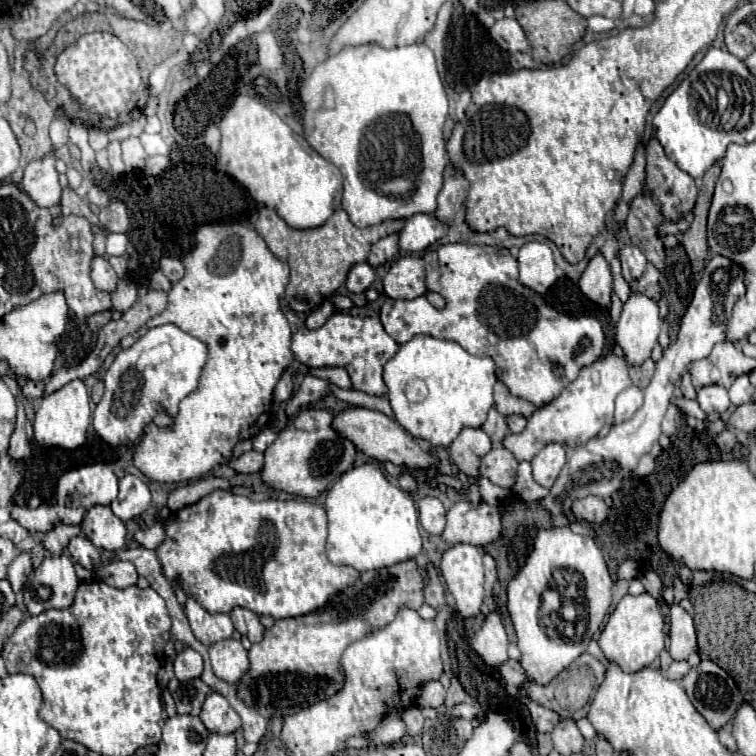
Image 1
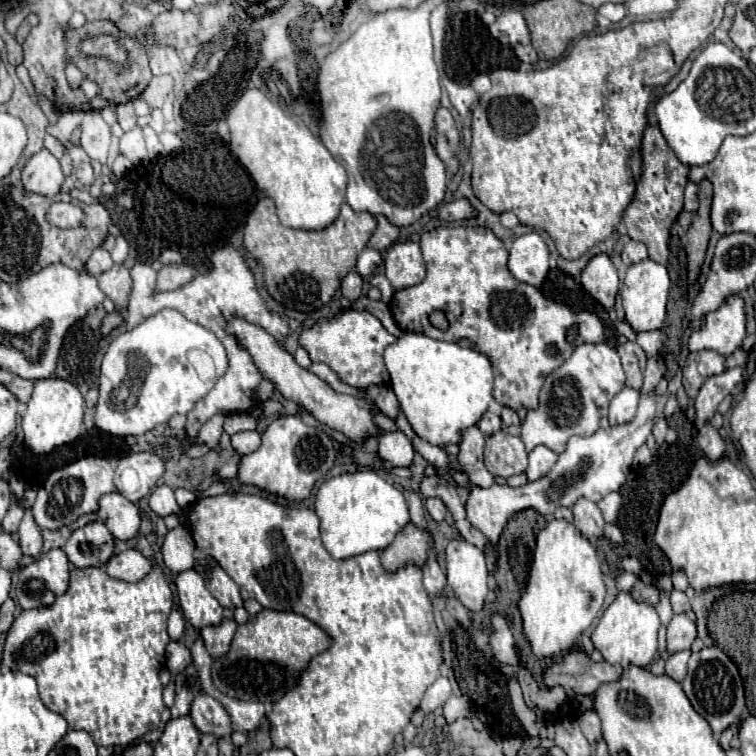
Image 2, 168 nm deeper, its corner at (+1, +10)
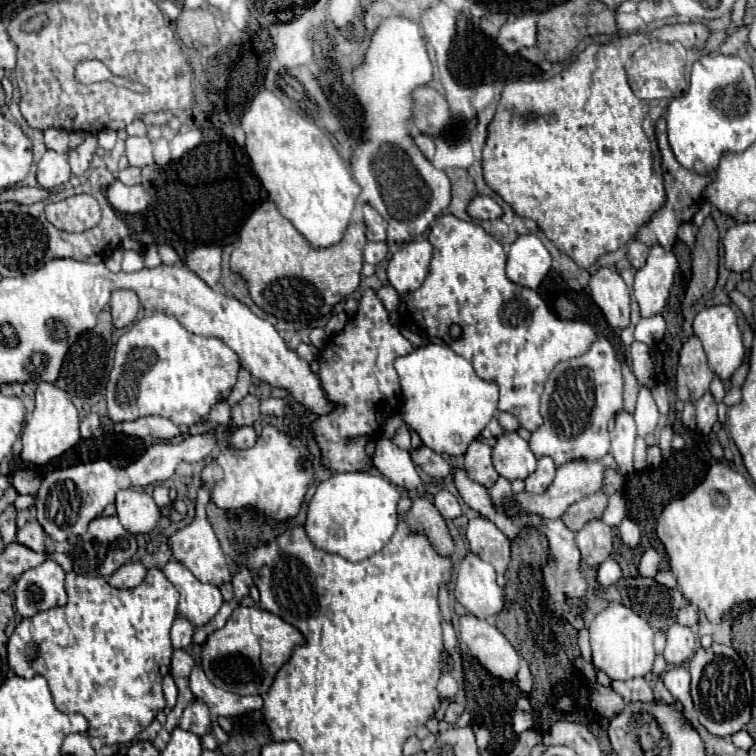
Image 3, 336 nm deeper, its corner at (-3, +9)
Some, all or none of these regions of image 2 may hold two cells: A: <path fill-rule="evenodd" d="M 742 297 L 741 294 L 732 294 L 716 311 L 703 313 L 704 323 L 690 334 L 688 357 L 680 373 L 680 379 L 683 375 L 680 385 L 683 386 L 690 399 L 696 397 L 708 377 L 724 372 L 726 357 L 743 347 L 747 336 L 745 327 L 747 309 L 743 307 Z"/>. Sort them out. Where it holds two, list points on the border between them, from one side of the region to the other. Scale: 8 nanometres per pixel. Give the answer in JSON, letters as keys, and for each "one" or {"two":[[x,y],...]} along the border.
{"A":{"two":[[687,352],[709,349],[715,350],[725,357]]}}

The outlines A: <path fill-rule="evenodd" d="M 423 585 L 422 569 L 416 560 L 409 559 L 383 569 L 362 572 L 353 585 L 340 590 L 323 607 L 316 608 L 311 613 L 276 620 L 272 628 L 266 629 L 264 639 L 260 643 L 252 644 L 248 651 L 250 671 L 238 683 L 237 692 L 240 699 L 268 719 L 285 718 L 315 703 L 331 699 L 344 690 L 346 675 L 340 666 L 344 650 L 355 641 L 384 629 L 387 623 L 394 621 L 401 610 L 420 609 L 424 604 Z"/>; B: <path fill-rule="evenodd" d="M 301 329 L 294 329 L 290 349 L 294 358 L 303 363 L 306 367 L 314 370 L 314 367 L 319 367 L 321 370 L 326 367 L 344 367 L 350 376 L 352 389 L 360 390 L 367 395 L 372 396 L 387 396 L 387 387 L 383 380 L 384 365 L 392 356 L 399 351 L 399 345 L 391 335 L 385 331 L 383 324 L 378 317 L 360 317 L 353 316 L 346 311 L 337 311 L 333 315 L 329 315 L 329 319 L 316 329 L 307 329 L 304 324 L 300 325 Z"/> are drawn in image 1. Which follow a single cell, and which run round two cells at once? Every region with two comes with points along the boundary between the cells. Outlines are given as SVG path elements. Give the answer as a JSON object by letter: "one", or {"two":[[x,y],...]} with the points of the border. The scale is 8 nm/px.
{"A":"one","B":"one"}

